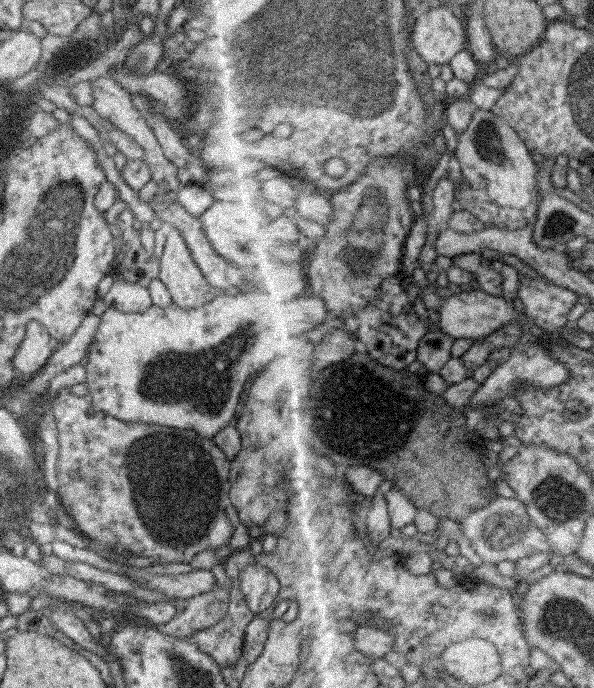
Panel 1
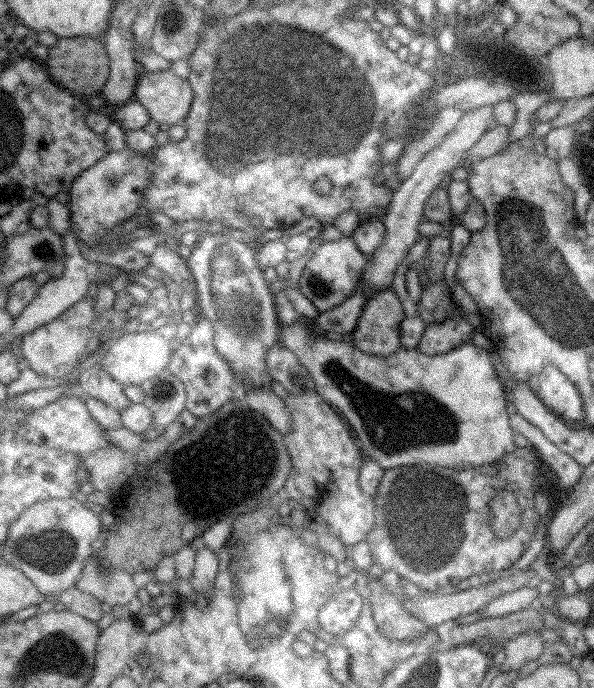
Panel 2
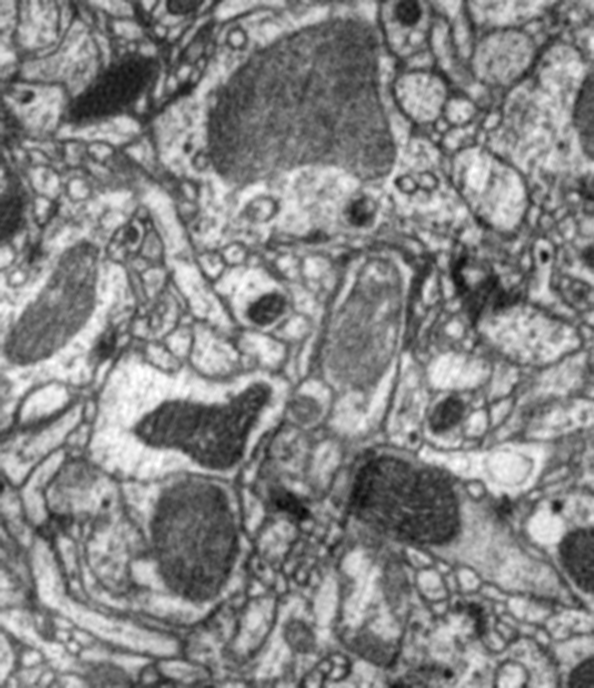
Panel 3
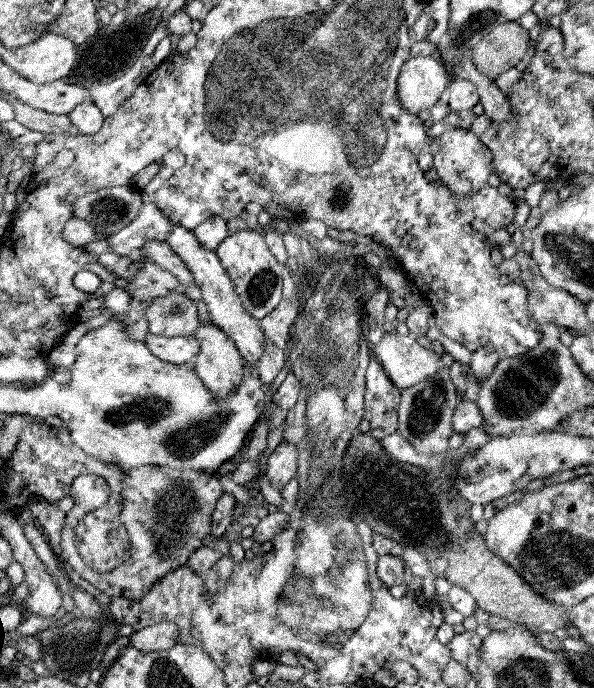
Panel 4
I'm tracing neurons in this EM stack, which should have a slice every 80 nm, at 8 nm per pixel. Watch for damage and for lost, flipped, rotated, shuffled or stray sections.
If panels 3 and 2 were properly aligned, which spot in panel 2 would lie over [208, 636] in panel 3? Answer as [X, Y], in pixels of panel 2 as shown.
[425, 604]

